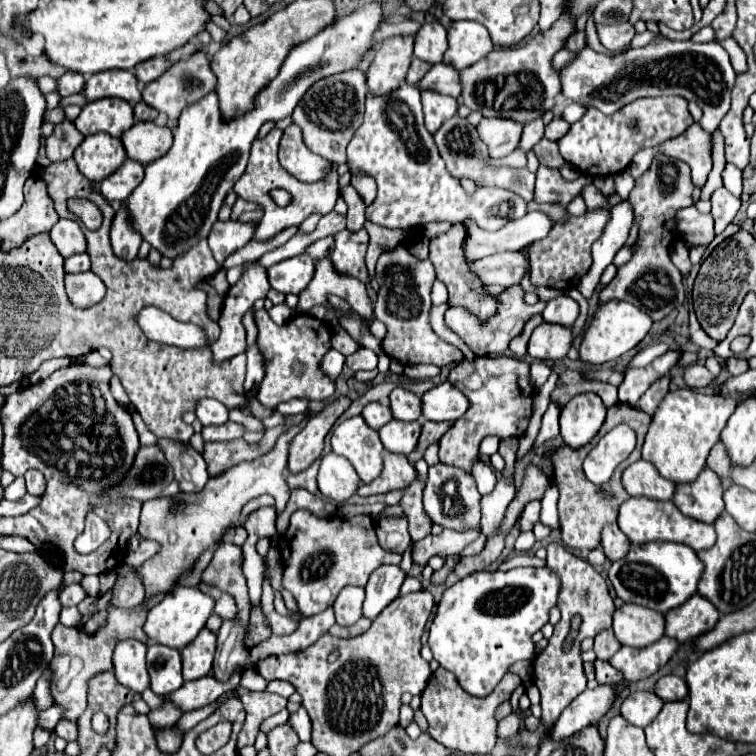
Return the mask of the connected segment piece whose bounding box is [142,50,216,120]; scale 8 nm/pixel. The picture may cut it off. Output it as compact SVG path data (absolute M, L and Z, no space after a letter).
M200 50L196 54L192 54L188 60L180 60L178 64L174 64L164 76L160 76L158 80L154 80L152 84L146 84L144 90L142 90L142 100L156 108L158 112L164 112L168 114L170 120L178 120L180 112L202 100L206 94L210 94L216 86L216 76L212 76L212 70L210 70L210 62L206 60L206 54Z

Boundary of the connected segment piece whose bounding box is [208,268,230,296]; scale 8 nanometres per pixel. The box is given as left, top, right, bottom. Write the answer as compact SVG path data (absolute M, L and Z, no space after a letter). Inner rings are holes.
M222 268L222 270L216 274L216 279L209 279L208 283L216 289L219 295L225 296L225 292L227 292L230 288L226 279L226 268Z

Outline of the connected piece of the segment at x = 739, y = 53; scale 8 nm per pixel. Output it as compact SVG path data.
M726 38L726 40L722 40L720 44L722 44L722 46L726 48L726 52L730 54L730 62L732 62L732 66L734 66L734 72L736 72L736 74L746 72L748 62L746 62L746 54L744 54L744 50L742 50L732 38Z

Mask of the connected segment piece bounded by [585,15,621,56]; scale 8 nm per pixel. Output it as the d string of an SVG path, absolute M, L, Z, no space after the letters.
M592 15L588 18L585 33L587 38L587 47L592 48L596 52L605 53L610 56L615 56L616 54L620 54L621 52L612 52L606 50L604 46L599 42L598 34L596 31L595 23L592 18Z

